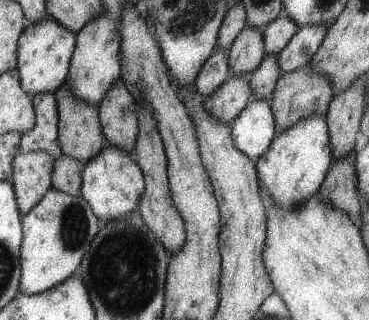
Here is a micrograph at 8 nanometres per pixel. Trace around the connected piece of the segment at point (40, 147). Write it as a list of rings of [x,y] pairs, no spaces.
[[[51,93],[36,94],[33,98],[38,121],[34,129],[22,135],[21,150],[45,151],[58,159],[64,154],[59,144],[58,100]]]

